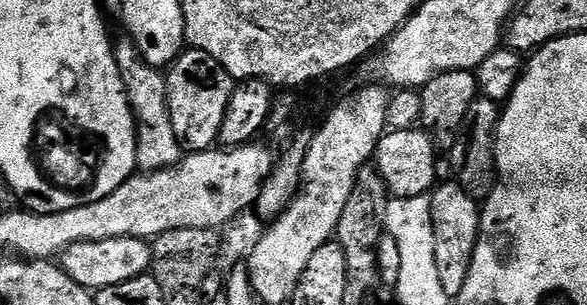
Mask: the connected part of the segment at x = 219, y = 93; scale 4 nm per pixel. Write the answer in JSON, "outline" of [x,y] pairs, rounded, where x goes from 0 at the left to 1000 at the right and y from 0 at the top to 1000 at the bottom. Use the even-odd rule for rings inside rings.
{"outline":[[[329,161],[312,164],[281,249],[283,341],[303,466],[324,502],[359,492],[371,469],[375,410],[382,410],[382,370],[399,302],[400,262],[359,180]]]}

